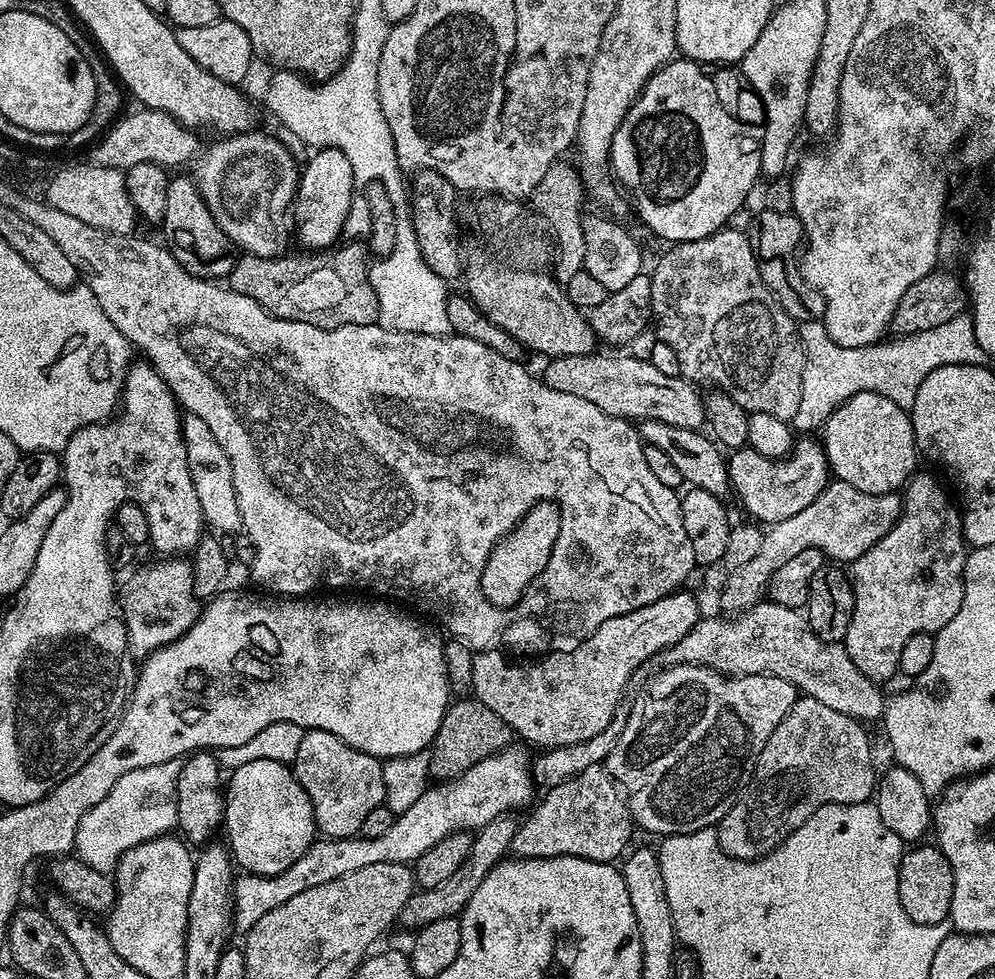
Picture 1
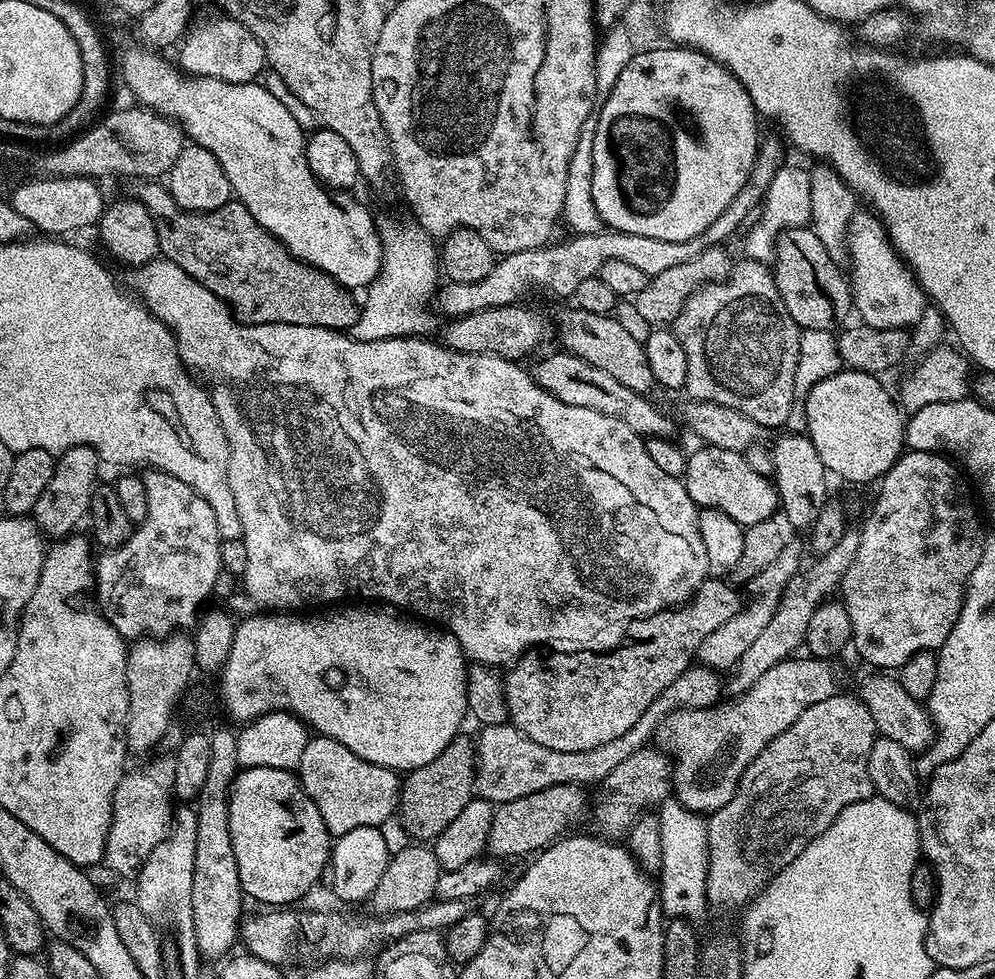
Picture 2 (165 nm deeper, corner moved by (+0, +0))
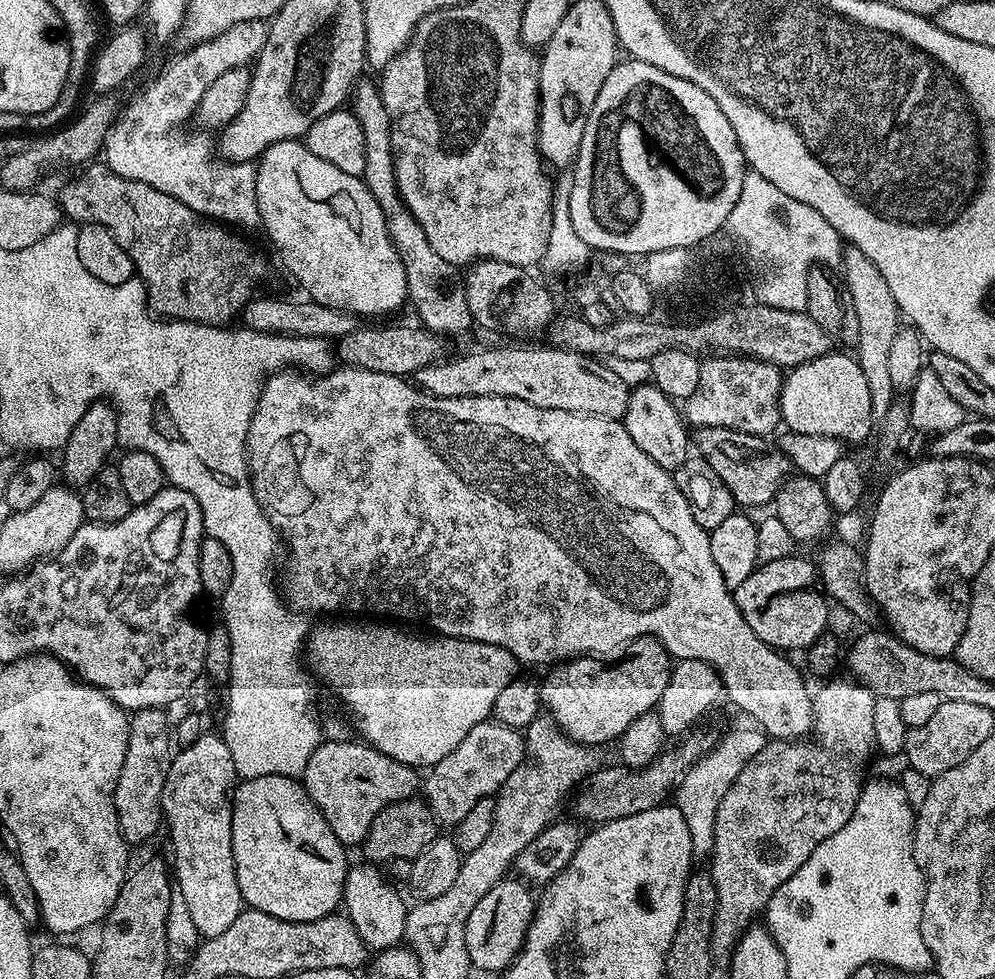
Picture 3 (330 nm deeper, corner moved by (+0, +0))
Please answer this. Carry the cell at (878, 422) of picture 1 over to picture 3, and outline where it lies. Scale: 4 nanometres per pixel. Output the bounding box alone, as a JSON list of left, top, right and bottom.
[780,351,873,446]

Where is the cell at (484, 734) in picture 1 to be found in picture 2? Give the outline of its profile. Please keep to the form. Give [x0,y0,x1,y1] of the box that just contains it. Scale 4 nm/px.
[398,734,476,841]

